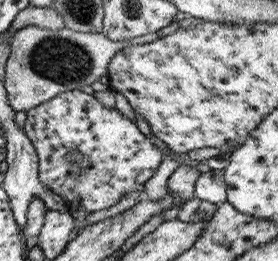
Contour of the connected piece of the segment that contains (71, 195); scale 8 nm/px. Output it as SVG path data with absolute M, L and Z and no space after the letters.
M81 90L62 91L26 111L23 130L37 155L40 183L64 199L67 211L80 216L106 209L128 193L142 196L142 184L152 177L162 159L160 150L136 128L135 123L124 118L115 108L104 108L92 94Z

